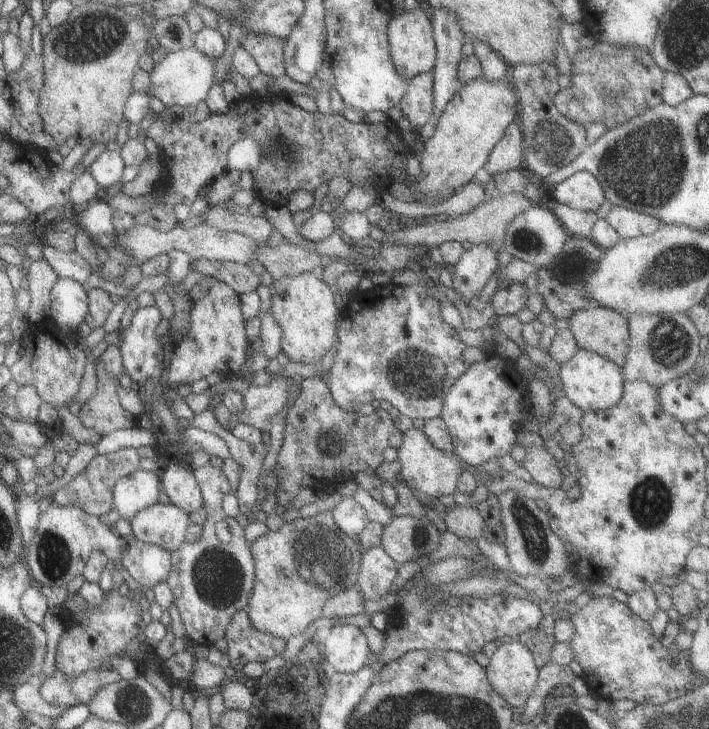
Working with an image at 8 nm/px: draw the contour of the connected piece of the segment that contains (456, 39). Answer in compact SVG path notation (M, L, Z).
M434 8L430 24L432 27L432 38L434 41L435 59L433 67L430 69L432 75L432 112L428 123L425 125L422 133L426 134L436 125L439 116L443 113L447 102L455 96L453 85L457 81L456 67L462 58L461 46L466 40L465 34L460 30L457 18L453 12L443 8Z

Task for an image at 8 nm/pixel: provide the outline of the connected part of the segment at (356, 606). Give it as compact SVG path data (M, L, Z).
M352 585L350 588L330 597L320 611L326 617L327 622L342 621L346 617L360 614L364 610L365 600L360 594L359 588Z

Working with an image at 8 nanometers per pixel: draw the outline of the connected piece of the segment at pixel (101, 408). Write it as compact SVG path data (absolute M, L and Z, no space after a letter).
M109 345L105 352L94 360L95 376L97 377L97 388L93 396L79 408L77 419L85 428L95 431L100 437L120 429L132 429L135 426L135 417L121 408L116 390L118 377L122 374L120 355L116 345Z

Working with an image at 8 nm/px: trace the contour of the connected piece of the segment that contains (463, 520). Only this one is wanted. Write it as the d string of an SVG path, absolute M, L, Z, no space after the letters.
M456 505L445 508L442 518L449 533L453 533L462 541L477 541L483 535L484 523L475 506Z

